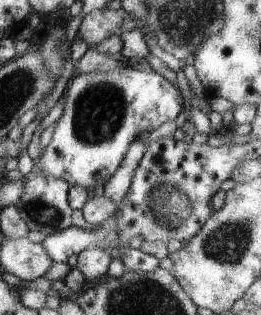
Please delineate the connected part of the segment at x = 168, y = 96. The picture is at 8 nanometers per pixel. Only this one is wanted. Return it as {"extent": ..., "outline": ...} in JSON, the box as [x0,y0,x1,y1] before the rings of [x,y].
{"extent":[36,65,183,189],"outline":[[[129,65],[106,73],[78,73],[72,82],[66,84],[63,93],[64,97],[59,101],[64,106],[64,111],[55,124],[50,143],[38,158],[36,169],[46,177],[64,179],[71,186],[86,189],[104,185],[112,177],[134,139],[144,137],[166,121],[174,121],[183,111],[183,98],[180,97],[178,87],[174,87],[168,79],[164,79],[155,71],[138,71]]]}

